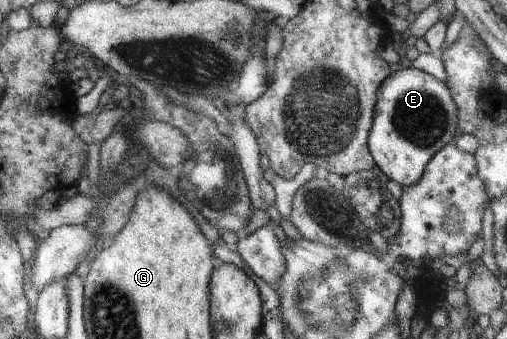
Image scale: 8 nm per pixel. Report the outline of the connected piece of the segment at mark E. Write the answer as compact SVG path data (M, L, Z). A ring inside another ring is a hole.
M409 67L390 73L379 86L376 95L372 126L368 133L367 149L373 164L382 172L384 180L396 182L401 188L420 180L428 161L447 145L457 128L457 110L444 81L439 81L424 71Z

